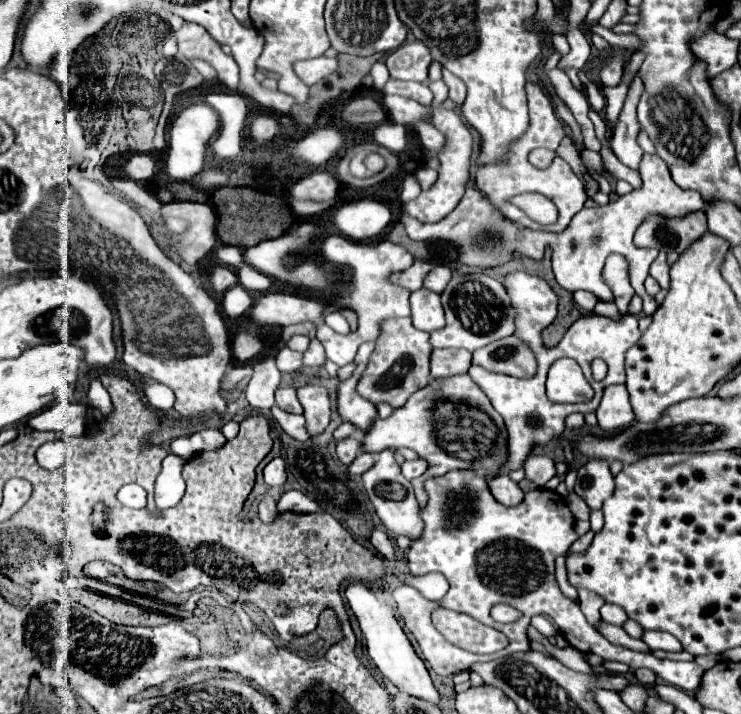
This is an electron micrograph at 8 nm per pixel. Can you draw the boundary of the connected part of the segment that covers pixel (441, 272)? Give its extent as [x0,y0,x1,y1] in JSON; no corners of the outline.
[423,266,453,294]

